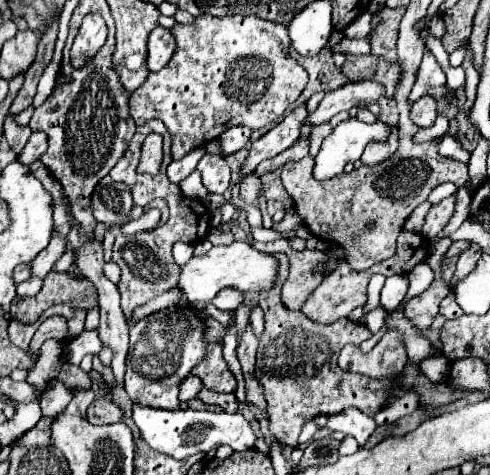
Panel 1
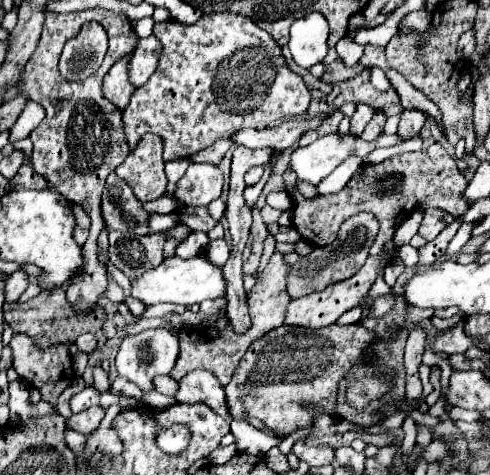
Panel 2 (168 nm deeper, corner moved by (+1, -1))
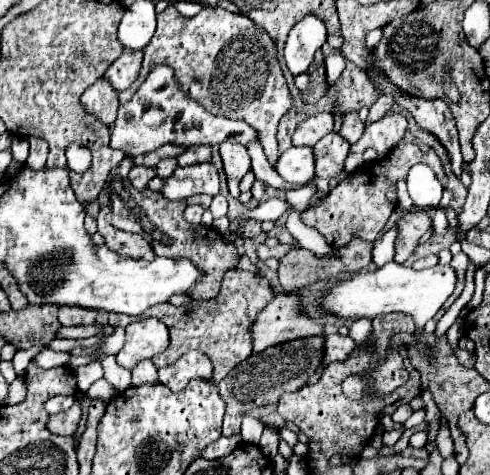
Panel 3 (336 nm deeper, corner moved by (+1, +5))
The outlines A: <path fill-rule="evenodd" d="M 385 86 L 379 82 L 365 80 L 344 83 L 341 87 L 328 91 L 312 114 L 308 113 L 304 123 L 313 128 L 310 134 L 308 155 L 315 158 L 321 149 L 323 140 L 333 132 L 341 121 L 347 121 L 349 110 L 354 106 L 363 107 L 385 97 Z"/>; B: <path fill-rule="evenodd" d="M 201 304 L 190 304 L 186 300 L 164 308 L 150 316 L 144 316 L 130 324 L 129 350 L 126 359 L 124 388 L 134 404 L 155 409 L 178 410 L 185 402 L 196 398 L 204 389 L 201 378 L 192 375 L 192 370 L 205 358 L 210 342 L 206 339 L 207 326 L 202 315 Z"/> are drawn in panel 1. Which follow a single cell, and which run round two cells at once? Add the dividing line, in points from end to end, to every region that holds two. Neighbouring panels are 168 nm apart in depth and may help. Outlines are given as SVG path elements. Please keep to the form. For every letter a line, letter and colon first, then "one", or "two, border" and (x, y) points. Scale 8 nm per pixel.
A: two, border (348, 111), (340, 111), (327, 121), (313, 127)
B: two, border (192, 375), (184, 379), (179, 385), (179, 396), (183, 404)

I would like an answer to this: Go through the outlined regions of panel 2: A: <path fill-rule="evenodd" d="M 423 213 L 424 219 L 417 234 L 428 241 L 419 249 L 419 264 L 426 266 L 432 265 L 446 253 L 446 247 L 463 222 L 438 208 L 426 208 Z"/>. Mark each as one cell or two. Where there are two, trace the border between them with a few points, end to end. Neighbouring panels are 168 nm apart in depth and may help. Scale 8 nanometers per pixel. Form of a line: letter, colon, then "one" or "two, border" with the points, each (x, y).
A: two, border (455, 218), (434, 238), (428, 241)

